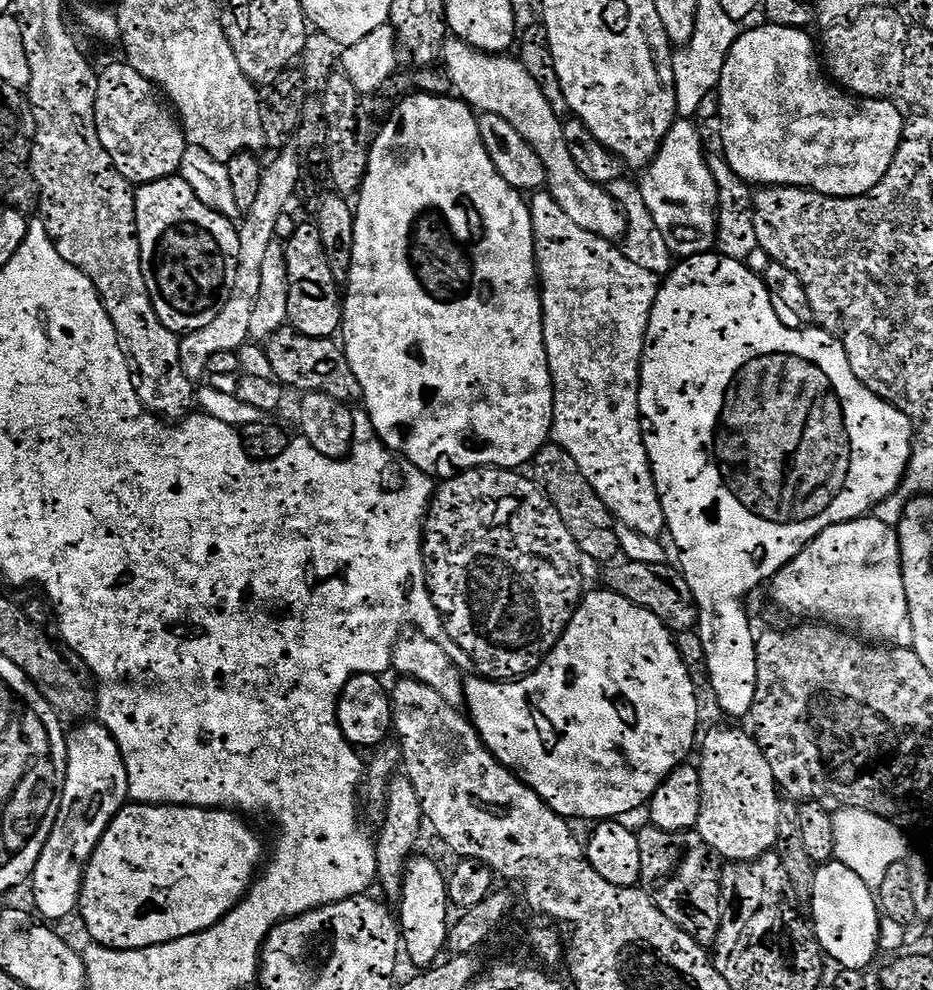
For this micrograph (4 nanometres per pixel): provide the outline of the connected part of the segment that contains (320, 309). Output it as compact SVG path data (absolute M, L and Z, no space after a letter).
M314 222L299 223L293 236L286 240L285 250L290 286L288 321L291 327L307 337L335 337L343 327L343 295L325 247L322 246L320 228Z

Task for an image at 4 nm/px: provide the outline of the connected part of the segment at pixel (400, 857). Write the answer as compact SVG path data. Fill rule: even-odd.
M397 774L388 781L388 799L384 801L384 815L379 821L380 837L375 837L376 845L376 879L387 901L400 899L404 888L408 862L417 851L416 843L420 840L420 831L426 828L424 811L418 798L418 790L414 790L411 780L403 774Z

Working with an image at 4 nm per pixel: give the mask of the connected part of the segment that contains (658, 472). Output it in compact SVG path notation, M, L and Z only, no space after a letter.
M705 254L681 259L677 264L680 265L668 277L663 277L644 339L644 357L640 363L640 419L646 429L644 445L662 502L667 535L672 535L680 551L678 570L686 578L686 586L690 586L690 594L694 594L700 611L700 648L704 651L704 664L708 667L712 692L726 715L747 717L754 706L758 682L758 636L755 631L752 633L748 612L740 599L750 595L759 584L771 582L811 540L822 534L822 530L869 515L884 499L895 494L907 474L914 447L914 429L912 420L906 418L906 414L878 398L856 377L840 340L819 326L800 327L785 322L765 281L759 275L756 277L745 261Z

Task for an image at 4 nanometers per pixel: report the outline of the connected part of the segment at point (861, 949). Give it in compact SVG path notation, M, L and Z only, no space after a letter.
M833 858L817 867L810 903L811 926L821 953L831 963L833 960L852 972L870 967L880 948L880 924L882 925L882 913L874 889L866 886L866 882L862 882L862 878L858 878L850 866L842 866L839 860Z

